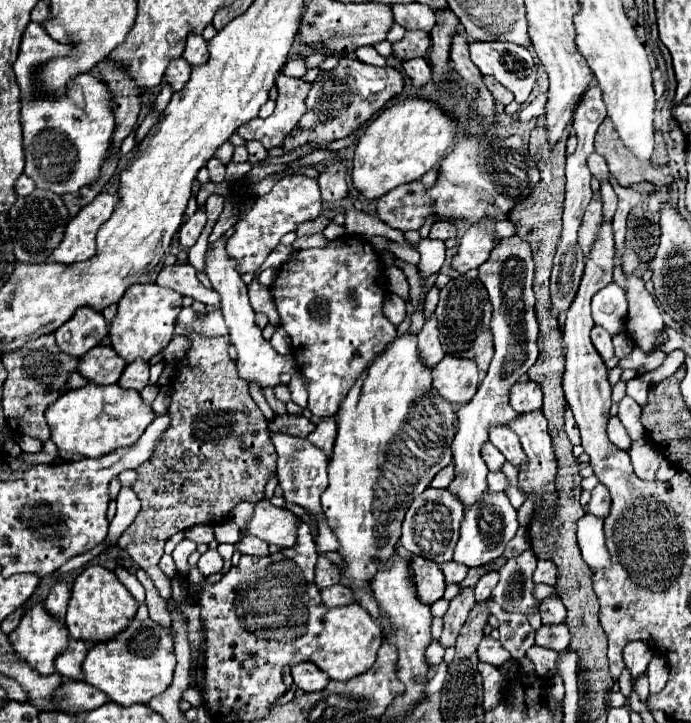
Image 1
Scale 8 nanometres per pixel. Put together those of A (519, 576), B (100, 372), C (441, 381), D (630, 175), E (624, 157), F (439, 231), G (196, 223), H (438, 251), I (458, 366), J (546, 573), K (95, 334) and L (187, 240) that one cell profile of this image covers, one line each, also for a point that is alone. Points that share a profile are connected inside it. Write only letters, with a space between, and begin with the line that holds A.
A
B
C I
D E
F
G L
H
J
K

